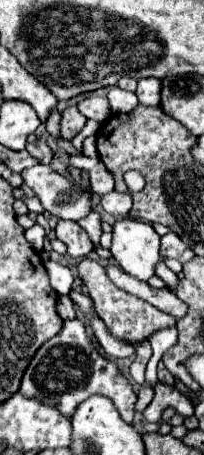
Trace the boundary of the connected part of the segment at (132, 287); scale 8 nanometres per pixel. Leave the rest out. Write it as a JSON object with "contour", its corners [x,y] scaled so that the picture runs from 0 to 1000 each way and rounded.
{"contour":[[[529,582],[520,600],[529,600],[539,618],[549,618],[569,631],[588,631],[588,635],[608,635],[608,640],[667,648],[676,657],[696,657],[696,662],[716,662],[716,666],[735,666],[735,670],[765,675],[775,684],[824,688],[824,692],[853,697],[863,705],[912,692],[912,670],[902,670],[843,640],[824,640],[814,631],[804,631],[804,635],[755,635],[755,631],[735,631],[725,622],[657,613],[647,604],[618,604],[588,587],[559,587],[559,582]]]}

